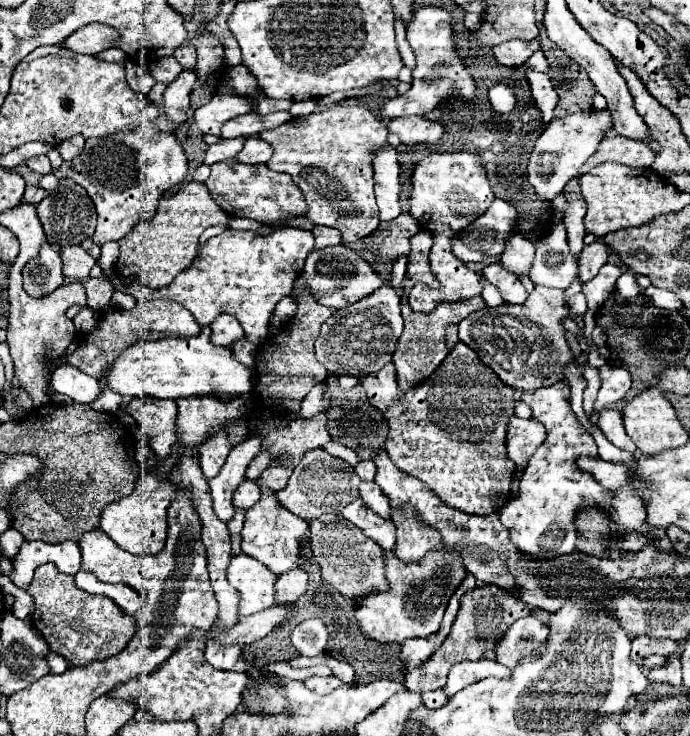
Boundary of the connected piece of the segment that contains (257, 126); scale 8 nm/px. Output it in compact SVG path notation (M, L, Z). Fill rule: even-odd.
M275 111L269 115L257 115L257 113L245 113L239 115L231 121L227 121L223 125L223 131L219 133L219 137L251 137L251 135L259 135L261 131L267 129L275 129L283 123L287 123L291 119L291 115L287 111Z

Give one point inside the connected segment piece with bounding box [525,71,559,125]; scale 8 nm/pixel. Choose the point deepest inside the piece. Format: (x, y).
(541, 87)

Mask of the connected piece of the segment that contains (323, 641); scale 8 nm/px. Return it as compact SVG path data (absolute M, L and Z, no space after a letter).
M321 619L301 621L291 633L291 645L305 657L323 655L327 645L327 627Z

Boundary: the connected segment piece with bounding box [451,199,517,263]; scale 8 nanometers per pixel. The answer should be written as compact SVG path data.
M495 199L479 219L455 235L451 241L451 253L465 263L479 263L483 257L501 255L507 237L515 229L515 221L517 209L503 199Z

